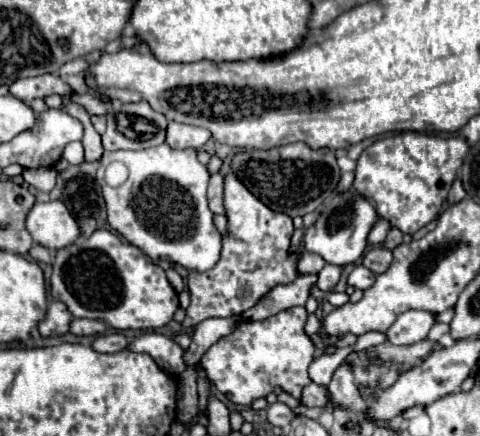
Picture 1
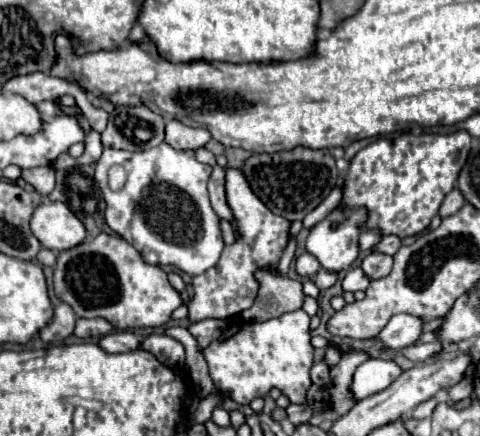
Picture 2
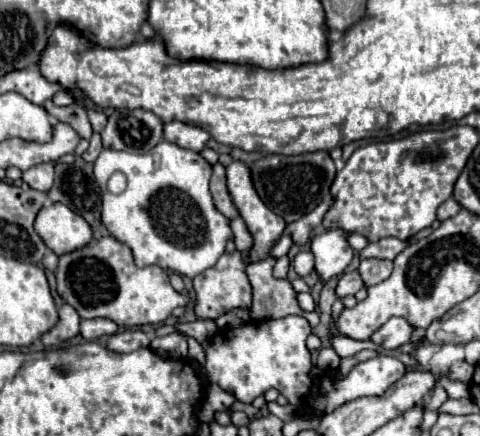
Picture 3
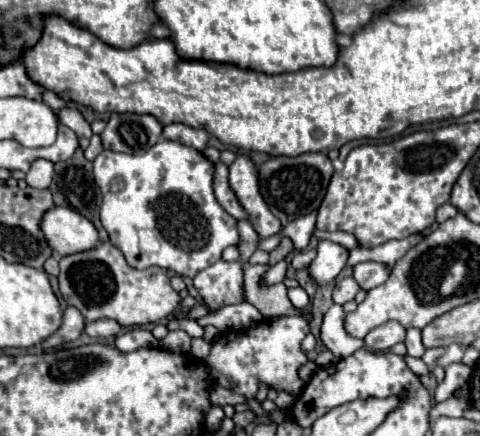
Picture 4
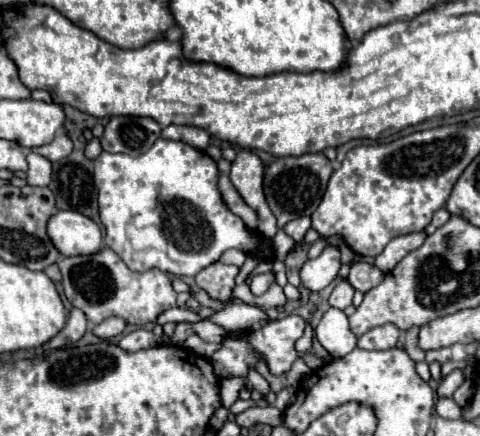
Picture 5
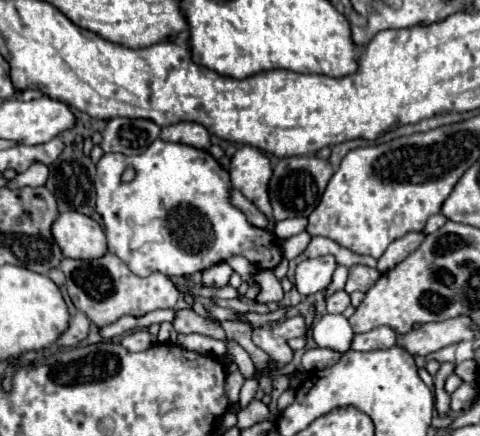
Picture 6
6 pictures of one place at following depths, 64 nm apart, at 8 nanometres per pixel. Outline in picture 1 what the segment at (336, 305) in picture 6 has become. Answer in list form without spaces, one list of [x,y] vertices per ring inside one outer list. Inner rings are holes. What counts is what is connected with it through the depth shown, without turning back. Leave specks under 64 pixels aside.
[[[360,264],[360,266],[356,266],[356,268],[350,272],[346,284],[348,284],[348,286],[354,286],[354,288],[358,288],[358,290],[366,290],[366,288],[372,286],[374,278],[376,278],[376,276],[374,276],[368,268],[364,268],[364,266]]]

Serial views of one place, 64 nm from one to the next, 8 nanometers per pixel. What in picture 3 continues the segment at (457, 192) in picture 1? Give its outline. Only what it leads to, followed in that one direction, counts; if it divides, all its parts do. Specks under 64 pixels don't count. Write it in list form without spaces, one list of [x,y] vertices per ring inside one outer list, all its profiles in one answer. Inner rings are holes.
[[[450,198],[450,200],[446,200],[440,208],[438,208],[438,220],[442,222],[442,220],[446,220],[446,218],[450,218],[450,216],[456,216],[460,212],[460,204],[454,200],[454,198]]]

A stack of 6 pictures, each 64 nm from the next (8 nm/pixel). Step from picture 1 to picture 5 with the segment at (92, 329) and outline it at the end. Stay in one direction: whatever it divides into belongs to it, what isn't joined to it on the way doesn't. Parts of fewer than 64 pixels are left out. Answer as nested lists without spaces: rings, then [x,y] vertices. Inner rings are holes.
[[[108,318],[108,320],[104,320],[102,324],[98,324],[98,326],[94,328],[94,334],[96,334],[98,338],[102,338],[102,340],[108,340],[108,338],[114,338],[114,336],[122,334],[124,328],[126,328],[126,320]]]

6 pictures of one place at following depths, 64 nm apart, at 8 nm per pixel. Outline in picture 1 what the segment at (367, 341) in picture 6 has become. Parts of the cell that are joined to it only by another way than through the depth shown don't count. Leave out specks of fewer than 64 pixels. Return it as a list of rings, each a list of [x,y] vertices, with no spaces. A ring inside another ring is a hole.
[[[408,310],[396,318],[396,322],[386,330],[386,338],[390,344],[404,346],[416,344],[426,338],[428,330],[434,324],[434,316],[424,310]]]

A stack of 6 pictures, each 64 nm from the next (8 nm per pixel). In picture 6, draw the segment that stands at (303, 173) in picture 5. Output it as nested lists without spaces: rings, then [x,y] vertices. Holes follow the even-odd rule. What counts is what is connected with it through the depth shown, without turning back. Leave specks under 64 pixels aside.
[[[316,156],[282,158],[274,166],[274,176],[270,180],[270,202],[272,202],[274,218],[284,220],[284,218],[292,218],[292,216],[308,216],[316,208],[332,174],[334,174],[332,164],[328,160],[320,160]]]

